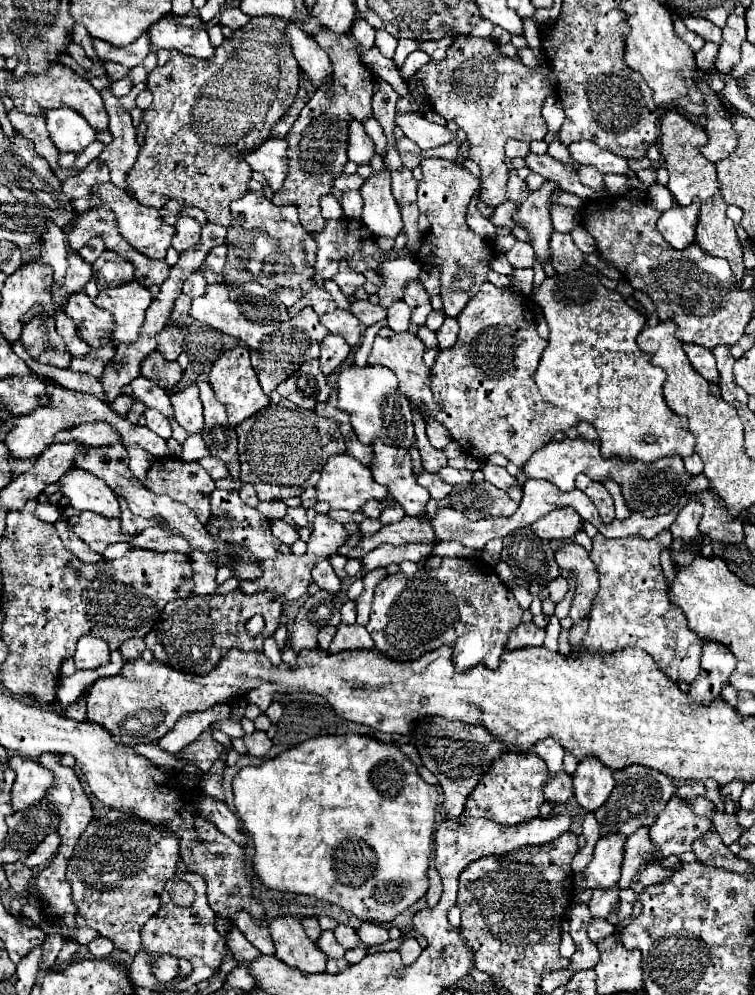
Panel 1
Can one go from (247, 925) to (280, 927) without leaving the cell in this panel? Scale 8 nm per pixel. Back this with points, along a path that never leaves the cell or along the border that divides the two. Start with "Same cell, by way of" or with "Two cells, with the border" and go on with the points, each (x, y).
Two cells, with the border (270, 920), (268, 931), (271, 935), (274, 947), (276, 948), (275, 956)

